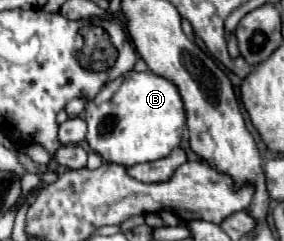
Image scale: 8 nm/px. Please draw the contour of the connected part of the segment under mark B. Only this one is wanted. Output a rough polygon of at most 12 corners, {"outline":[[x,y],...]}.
{"outline":[[129,71],[85,107],[87,143],[137,165],[179,147],[173,81]]}

